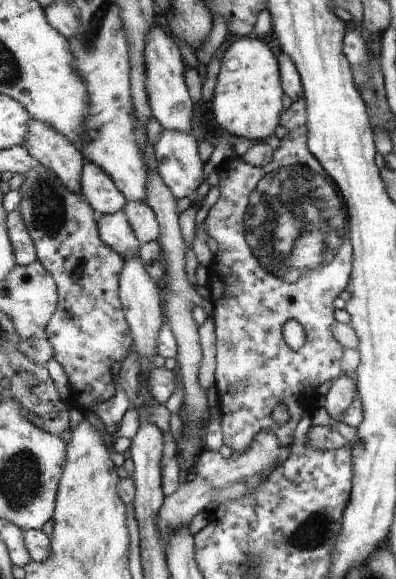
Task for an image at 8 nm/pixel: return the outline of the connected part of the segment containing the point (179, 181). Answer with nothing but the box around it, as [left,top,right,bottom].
[154,129,204,199]

